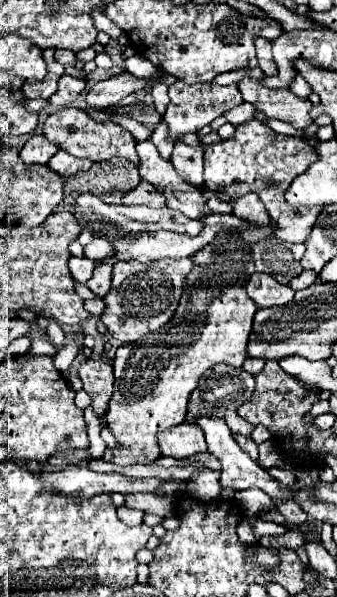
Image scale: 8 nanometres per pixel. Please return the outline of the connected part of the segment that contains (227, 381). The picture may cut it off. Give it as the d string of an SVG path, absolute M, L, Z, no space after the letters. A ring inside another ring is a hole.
M217 365L215 369L211 369L209 373L205 373L199 379L199 387L191 393L189 399L189 407L187 407L187 423L193 423L193 417L201 417L201 413L213 413L221 419L225 419L225 423L229 425L231 433L235 435L245 435L249 437L253 433L253 425L249 425L243 417L239 417L237 409L239 405L251 397L255 389L255 377L251 373L247 373L245 369L235 369L235 367L227 367L227 365Z

